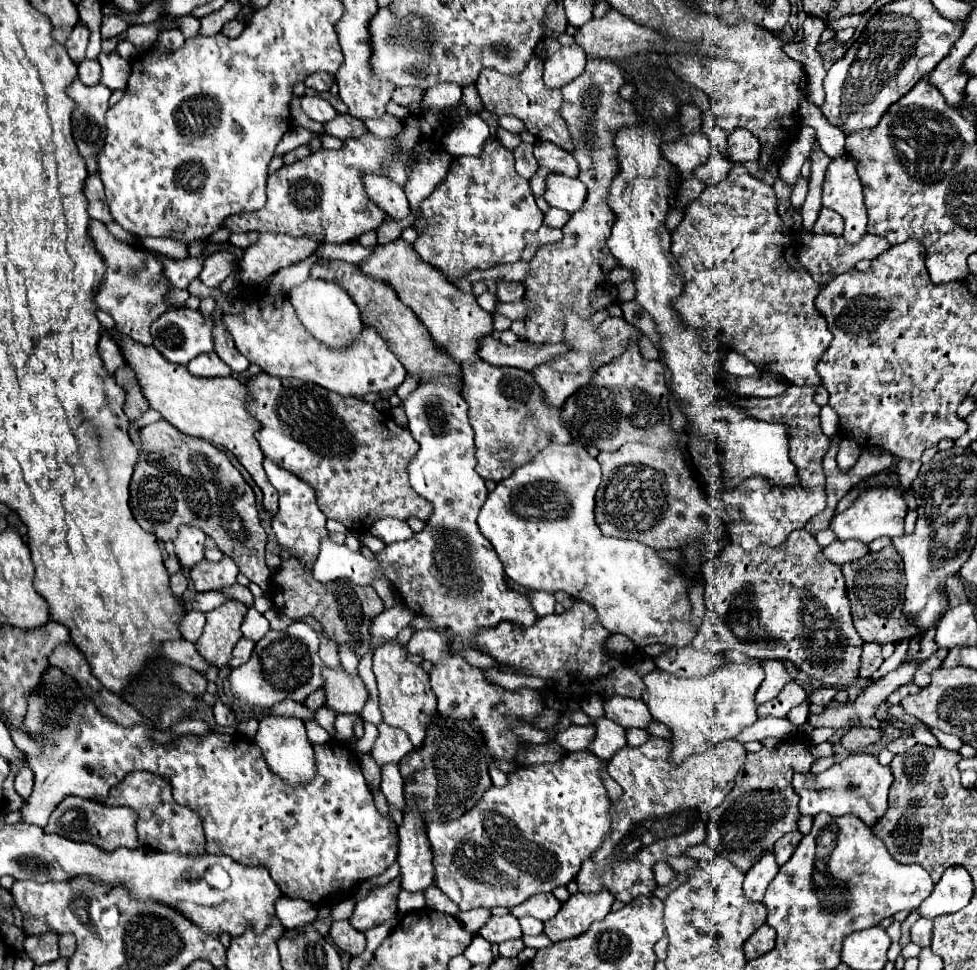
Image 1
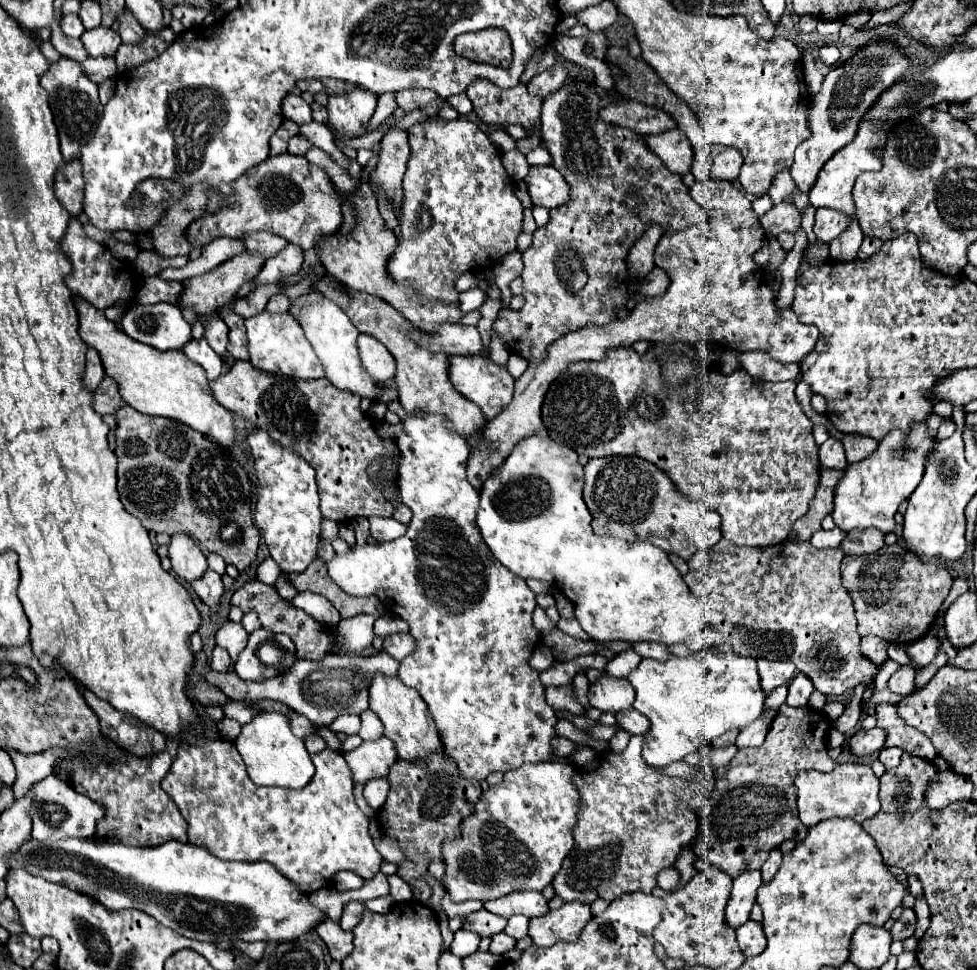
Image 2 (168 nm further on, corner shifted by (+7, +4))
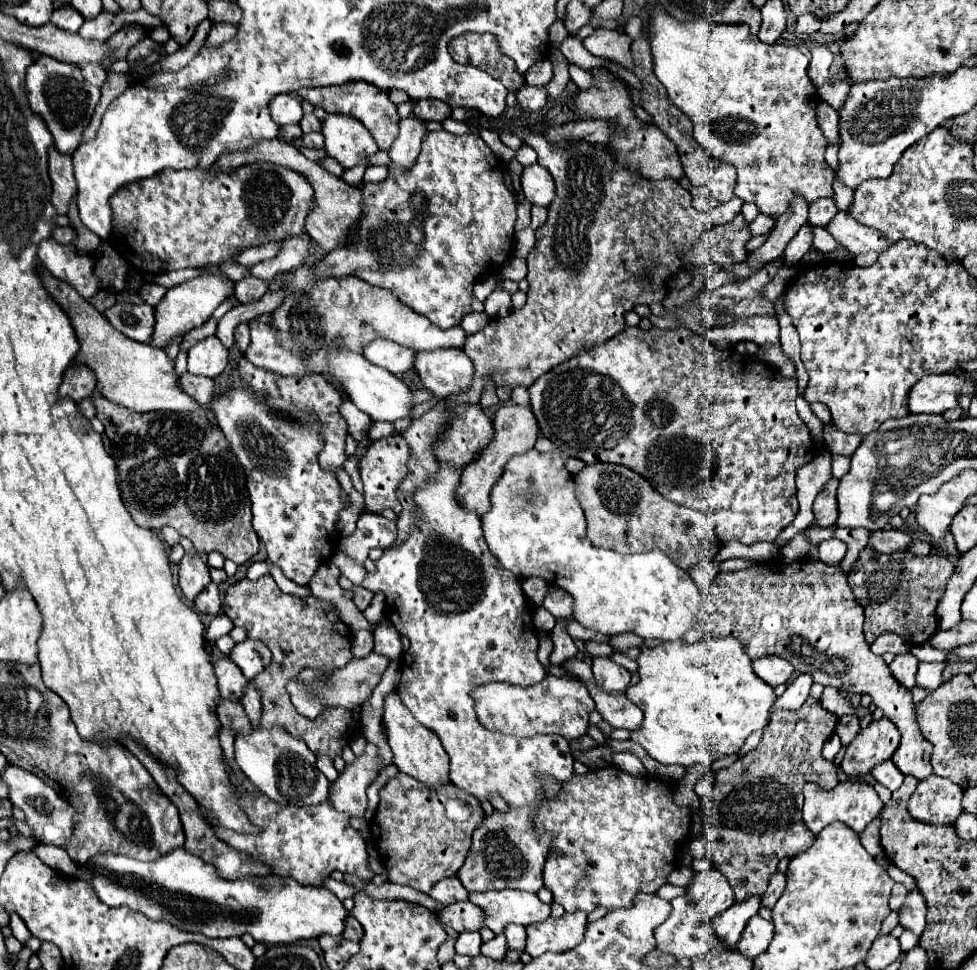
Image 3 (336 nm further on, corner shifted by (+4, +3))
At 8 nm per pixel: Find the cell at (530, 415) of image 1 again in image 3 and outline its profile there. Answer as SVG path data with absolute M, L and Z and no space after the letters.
M463 349L419 351L413 369L417 369L417 377L437 397L467 391L473 379L473 363Z

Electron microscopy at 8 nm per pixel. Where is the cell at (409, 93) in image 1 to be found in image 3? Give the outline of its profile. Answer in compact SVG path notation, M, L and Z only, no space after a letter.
M423 99L423 101L413 101L413 113L415 117L423 121L445 121L451 117L451 107L445 105L443 101L437 99Z

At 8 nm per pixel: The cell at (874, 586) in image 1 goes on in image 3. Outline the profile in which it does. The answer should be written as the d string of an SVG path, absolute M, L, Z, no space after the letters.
M867 545L849 573L849 587L865 609L865 641L871 645L881 633L897 633L911 647L931 639L937 631L935 609L953 569L955 565L943 553L919 557L911 551L897 551L881 555Z

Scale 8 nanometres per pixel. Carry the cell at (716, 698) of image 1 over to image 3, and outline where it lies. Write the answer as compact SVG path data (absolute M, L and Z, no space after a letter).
M703 637L693 645L685 641L673 641L661 643L653 649L643 647L641 655L637 657L637 663L639 681L629 687L625 695L643 711L643 723L631 733L631 739L663 765L689 767L693 763L709 759L717 761L725 755L737 753L753 731L763 729L767 725L769 709L777 699L773 687L755 675L745 647L733 637Z

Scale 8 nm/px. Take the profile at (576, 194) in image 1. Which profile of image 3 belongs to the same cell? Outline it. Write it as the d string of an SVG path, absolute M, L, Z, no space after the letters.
M529 165L521 173L521 187L523 195L527 201L539 207L547 207L555 199L555 187L553 187L553 177L549 171L541 165Z

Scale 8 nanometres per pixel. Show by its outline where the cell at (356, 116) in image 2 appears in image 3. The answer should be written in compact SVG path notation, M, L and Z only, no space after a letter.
M329 115L323 123L325 153L339 161L343 169L369 165L369 157L377 151L371 133L353 117Z

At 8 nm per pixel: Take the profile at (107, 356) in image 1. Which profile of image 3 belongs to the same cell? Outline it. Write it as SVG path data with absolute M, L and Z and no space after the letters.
M69 367L63 373L63 381L59 385L59 399L71 397L75 403L79 403L85 397L91 397L95 391L95 375L89 367Z

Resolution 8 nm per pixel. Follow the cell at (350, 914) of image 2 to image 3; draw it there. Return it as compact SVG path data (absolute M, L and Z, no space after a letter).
M347 917L347 921L345 921L345 931L343 931L343 937L345 937L345 939L349 939L349 941L359 941L359 939L363 937L363 929L361 929L361 925L357 923L357 919L353 919L353 917Z

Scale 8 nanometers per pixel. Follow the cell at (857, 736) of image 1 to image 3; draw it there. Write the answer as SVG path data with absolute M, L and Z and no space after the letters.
M887 717L871 721L871 725L861 729L859 735L849 743L839 767L849 777L871 773L875 765L881 765L893 757L901 741L899 735L899 729Z

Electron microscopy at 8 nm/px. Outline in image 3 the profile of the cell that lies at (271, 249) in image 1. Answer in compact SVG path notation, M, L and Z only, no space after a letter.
M213 273L191 279L183 285L169 289L165 293L165 297L159 301L159 305L155 307L157 325L155 325L155 331L153 331L153 341L149 341L149 345L165 349L175 337L185 335L193 327L203 325L211 317L211 313L227 299L227 295L229 295L229 283L225 281L223 275L213 275Z

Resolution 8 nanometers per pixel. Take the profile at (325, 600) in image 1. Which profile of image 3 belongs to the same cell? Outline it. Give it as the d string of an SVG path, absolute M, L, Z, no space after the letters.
M353 587L355 589L355 597L353 597L353 603L357 605L357 609L365 611L373 599L373 593L369 593L369 589L363 589L363 587Z

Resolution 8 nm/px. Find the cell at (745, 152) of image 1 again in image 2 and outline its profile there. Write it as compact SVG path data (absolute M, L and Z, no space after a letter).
M712 146L712 154L714 154L712 178L734 182L742 166L742 154L736 148L722 148L722 146Z

